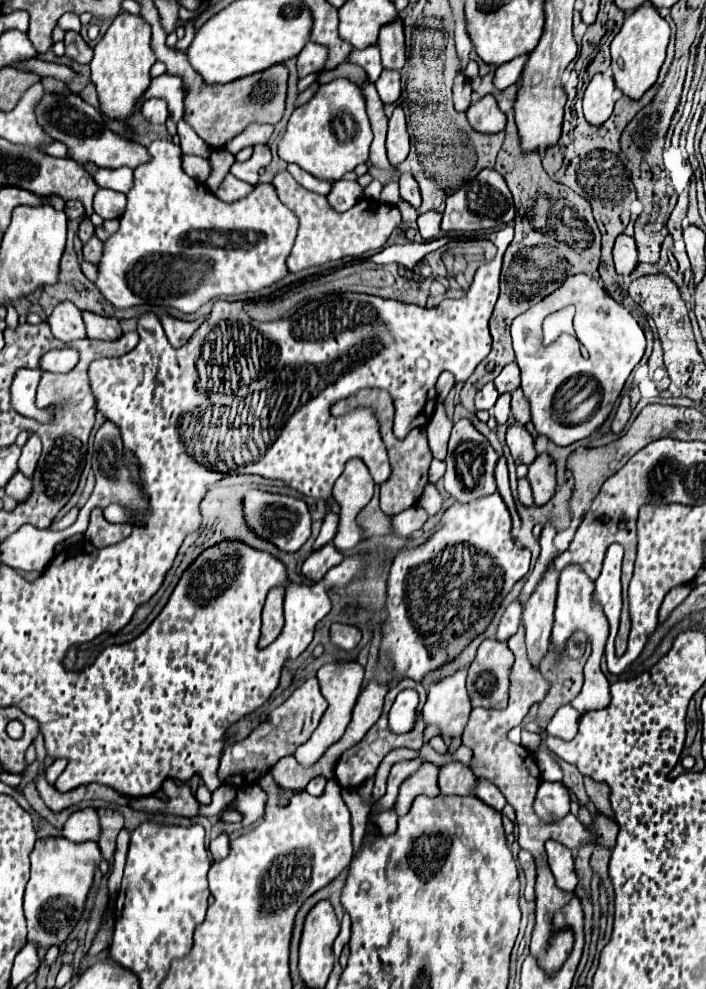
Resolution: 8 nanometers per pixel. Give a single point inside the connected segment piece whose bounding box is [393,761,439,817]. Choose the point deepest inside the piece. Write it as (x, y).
(424, 782)

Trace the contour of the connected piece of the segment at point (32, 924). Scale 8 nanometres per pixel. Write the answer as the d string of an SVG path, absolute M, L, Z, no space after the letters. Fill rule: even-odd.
M65 837L37 839L35 849L31 851L31 879L25 889L29 943L37 947L59 947L65 943L85 909L85 899L93 887L95 869L101 859L103 857L95 841L73 843ZM65 875L69 875L69 879L65 879Z

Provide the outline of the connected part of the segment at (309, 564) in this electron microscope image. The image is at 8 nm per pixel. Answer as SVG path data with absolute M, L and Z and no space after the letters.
M329 542L321 549L309 553L309 557L303 563L301 573L309 581L319 581L331 567L338 565L341 561L343 561L343 555L332 542Z

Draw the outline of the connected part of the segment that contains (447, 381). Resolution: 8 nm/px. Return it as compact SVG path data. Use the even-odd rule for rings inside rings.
M443 371L441 375L439 375L439 379L437 379L437 401L445 401L445 397L447 397L447 393L451 391L451 387L455 385L455 379L453 379L453 375L449 373L449 371Z

